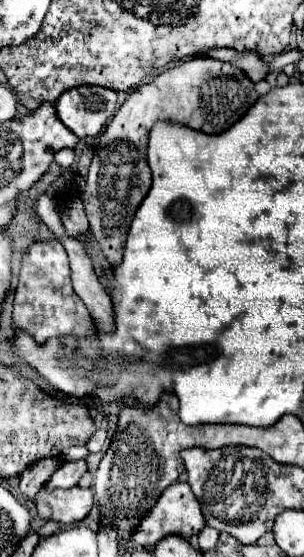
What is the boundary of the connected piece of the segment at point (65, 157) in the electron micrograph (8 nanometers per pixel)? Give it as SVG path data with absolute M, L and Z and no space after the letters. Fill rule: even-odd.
M61 149L55 155L57 155L57 163L63 167L63 171L69 171L71 163L75 161L75 151L73 149Z

